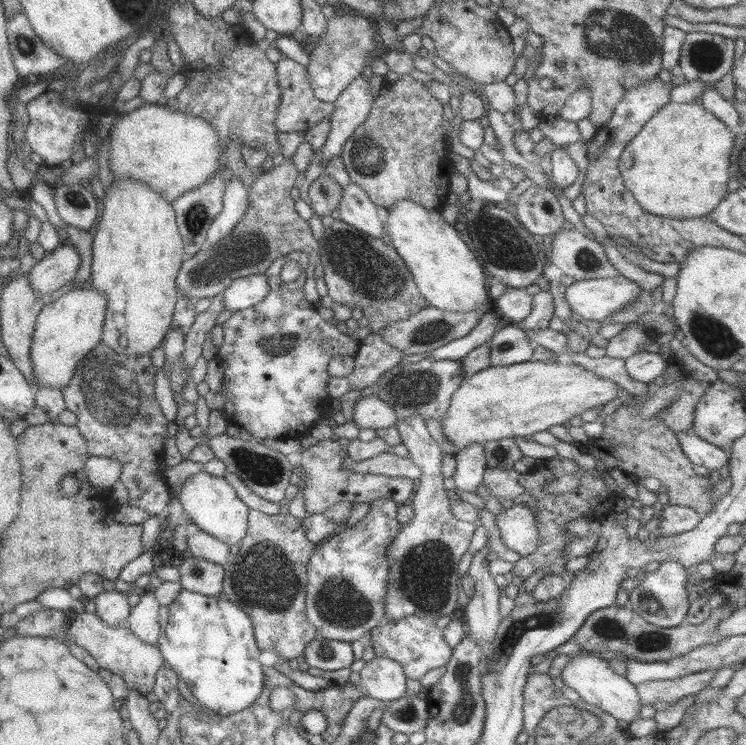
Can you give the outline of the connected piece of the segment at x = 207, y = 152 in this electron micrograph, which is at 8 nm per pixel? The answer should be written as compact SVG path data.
M145 104L119 116L112 124L109 131L110 137L110 169L114 173L114 179L138 179L146 183L150 189L154 189L158 195L168 202L172 202L190 190L196 190L198 186L206 184L212 174L220 166L220 156L223 154L220 148L218 133L204 118L193 118L178 111L177 108L168 105Z

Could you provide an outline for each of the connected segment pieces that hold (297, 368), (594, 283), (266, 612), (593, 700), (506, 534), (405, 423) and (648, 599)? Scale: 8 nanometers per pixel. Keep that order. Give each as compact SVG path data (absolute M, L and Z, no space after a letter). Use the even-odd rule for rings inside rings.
M289 252L279 256L268 264L264 276L268 280L268 295L244 310L238 310L221 324L224 329L224 343L219 347L217 358L222 363L223 382L221 395L224 398L224 413L230 424L236 424L250 432L257 439L282 440L301 438L309 434L311 428L325 416L329 416L332 398L327 394L327 383L330 374L327 371L330 359L344 355L355 357L359 342L352 336L342 334L337 326L324 320L313 303L304 297L304 282L309 258L303 252ZM294 260L301 266L301 274L297 280L283 282L280 272L286 262Z
M618 275L616 277L576 281L564 289L564 295L568 306L575 315L580 315L586 320L602 323L608 317L614 317L618 310L630 306L638 298L640 288L641 286L638 286L638 283Z
M260 510L248 513L248 531L240 550L224 565L221 596L242 608L251 618L253 633L261 652L271 651L286 661L302 655L305 646L318 636L305 616L308 559L318 547L310 542L301 520L290 514L268 516Z
M584 650L576 655L570 655L570 661L562 669L560 676L565 686L578 692L580 701L598 706L600 710L614 716L616 720L624 720L630 724L634 719L640 718L642 704L640 704L640 696L638 696L636 687L626 677L610 669L606 656Z
M516 504L504 508L495 516L500 540L512 552L520 556L528 556L538 547L538 528L532 509L526 504Z
M414 414L414 416L410 416L410 418L406 418L406 420L402 420L402 423L396 425L400 437L402 437L402 444L408 449L407 458L416 464L416 467L421 471L421 476L416 482L414 498L412 498L411 507L414 511L414 518L408 524L401 526L400 532L396 534L392 544L388 546L388 556L386 557L388 557L390 566L388 566L385 621L398 621L398 619L406 616L432 617L432 619L438 620L447 615L456 616L460 610L457 603L458 591L461 586L458 564L462 555L467 552L473 534L471 523L458 522L458 518L454 518L454 514L450 512L451 500L444 489L444 476L441 472L441 459L444 453L428 433L426 422L422 416ZM462 524L466 528L466 533L460 532Z
M674 559L656 562L653 567L646 569L646 577L629 591L628 607L641 615L646 622L658 626L658 628L674 628L685 623L686 614L692 597L688 595L689 575L682 563Z

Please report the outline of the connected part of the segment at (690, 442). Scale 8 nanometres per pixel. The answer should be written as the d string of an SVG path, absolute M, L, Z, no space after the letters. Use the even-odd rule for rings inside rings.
M680 431L677 436L682 452L692 465L703 466L710 471L720 471L724 465L728 466L730 455L724 449L710 444L696 433L691 436L685 431Z

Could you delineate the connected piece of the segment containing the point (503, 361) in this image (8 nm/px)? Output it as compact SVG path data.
M503 322L489 344L491 366L511 366L532 361L534 346L527 333L516 324Z

